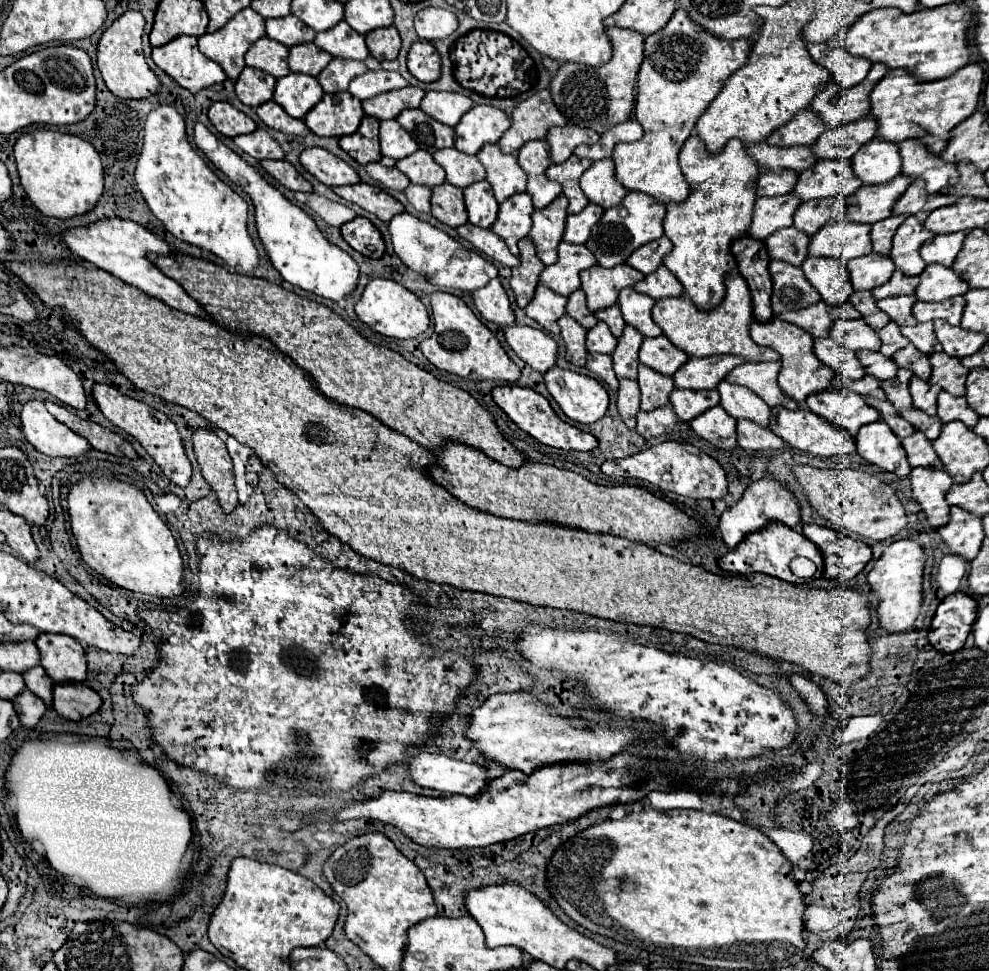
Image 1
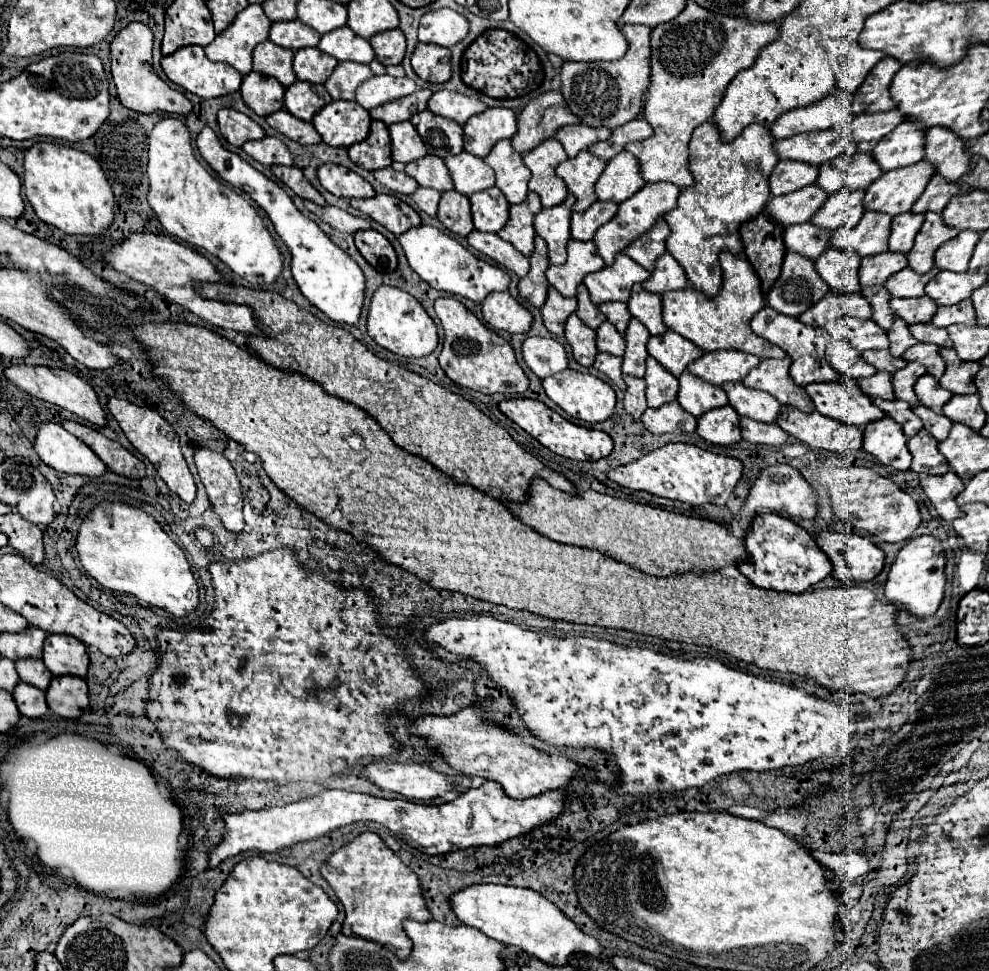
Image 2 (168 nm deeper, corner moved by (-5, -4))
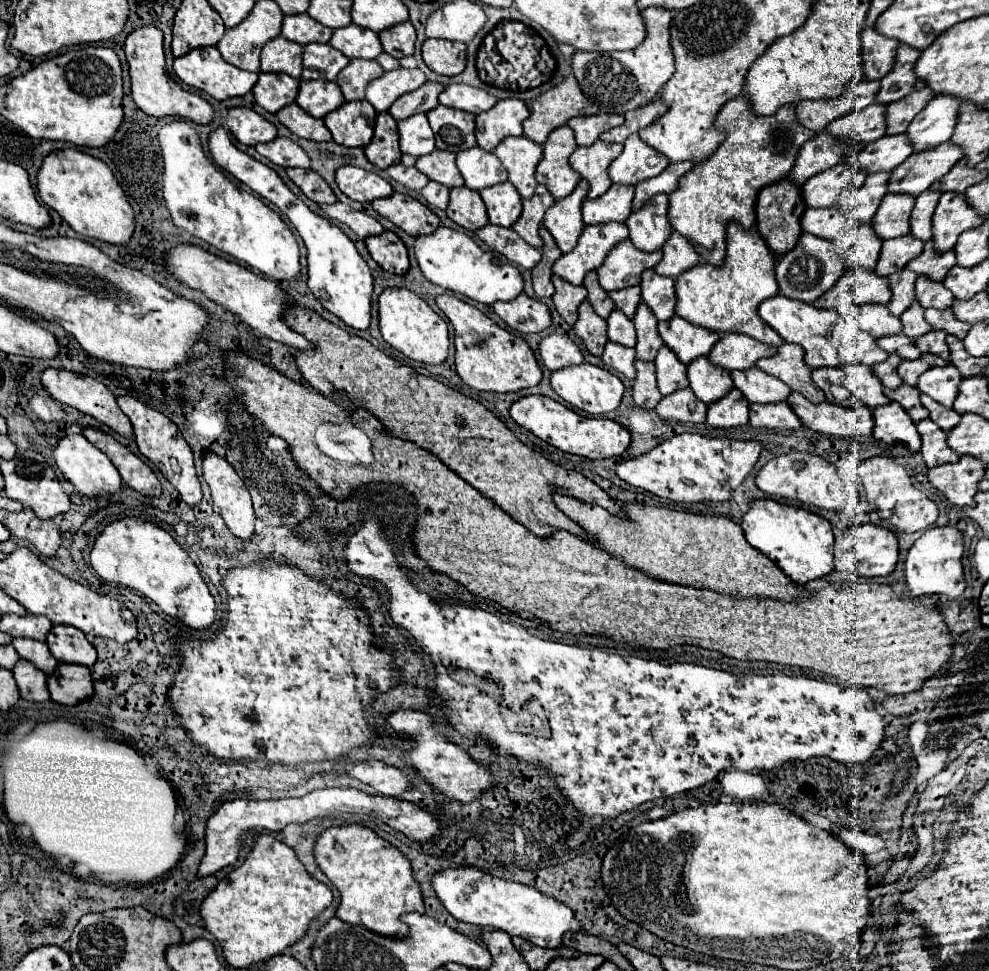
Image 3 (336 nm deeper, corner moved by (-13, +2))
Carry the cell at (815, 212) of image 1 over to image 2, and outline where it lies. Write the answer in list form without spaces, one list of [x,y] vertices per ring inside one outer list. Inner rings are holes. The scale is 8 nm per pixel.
[[[837,191],[835,195],[829,195],[827,203],[813,215],[811,223],[817,227],[821,225],[823,229],[837,229],[841,225],[851,225],[855,227],[859,219],[863,217],[863,197],[865,191]]]

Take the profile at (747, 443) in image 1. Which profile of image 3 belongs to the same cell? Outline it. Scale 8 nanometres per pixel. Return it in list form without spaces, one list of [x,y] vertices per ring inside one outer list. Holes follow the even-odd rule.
[[[769,403],[769,405],[751,405],[749,407],[749,423],[751,427],[765,427],[765,429],[785,429],[797,431],[801,421],[791,413],[787,403]]]

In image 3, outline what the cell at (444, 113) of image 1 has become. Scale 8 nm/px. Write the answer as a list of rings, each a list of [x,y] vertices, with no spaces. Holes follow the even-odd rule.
[[[459,83],[459,85],[447,85],[439,95],[439,103],[445,107],[453,107],[453,109],[479,115],[481,111],[491,109],[497,103],[497,97],[493,97],[491,93],[483,89]]]

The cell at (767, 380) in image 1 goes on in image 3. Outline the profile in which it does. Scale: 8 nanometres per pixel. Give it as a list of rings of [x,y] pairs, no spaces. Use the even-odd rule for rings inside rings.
[[[785,343],[773,357],[759,359],[755,365],[765,373],[781,379],[785,385],[807,397],[811,403],[823,403],[825,393],[811,381],[811,369],[805,365],[803,355],[805,353],[799,345]]]

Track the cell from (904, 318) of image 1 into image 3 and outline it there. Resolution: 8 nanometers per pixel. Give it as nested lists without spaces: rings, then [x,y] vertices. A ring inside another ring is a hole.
[[[919,277],[915,281],[915,297],[923,309],[947,309],[955,301],[953,293],[943,289],[943,283],[929,281],[927,277]]]

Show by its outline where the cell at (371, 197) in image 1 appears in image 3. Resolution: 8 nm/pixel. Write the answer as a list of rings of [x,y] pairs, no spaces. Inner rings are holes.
[[[393,193],[389,197],[375,199],[371,207],[413,237],[427,235],[439,227],[439,217],[411,195]]]

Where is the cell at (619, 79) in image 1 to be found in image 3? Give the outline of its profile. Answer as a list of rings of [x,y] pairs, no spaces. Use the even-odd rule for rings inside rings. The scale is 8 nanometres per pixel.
[[[649,7],[641,11],[645,23],[645,41],[631,51],[613,53],[585,53],[575,51],[573,55],[573,75],[593,105],[599,105],[599,113],[619,113],[625,115],[637,107],[653,101],[657,91],[669,81],[675,71],[673,53],[669,45],[669,23],[673,13],[659,7]]]

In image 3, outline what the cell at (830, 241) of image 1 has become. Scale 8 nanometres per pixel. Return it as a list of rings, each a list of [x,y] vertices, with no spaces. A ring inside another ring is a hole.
[[[887,193],[871,219],[871,227],[875,235],[885,239],[897,239],[909,235],[909,215],[913,209],[915,197],[895,197]]]

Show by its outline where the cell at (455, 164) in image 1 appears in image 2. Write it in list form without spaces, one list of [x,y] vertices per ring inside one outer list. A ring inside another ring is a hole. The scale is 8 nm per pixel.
[[[467,151],[445,157],[445,165],[451,171],[455,191],[459,191],[467,197],[495,185],[493,169],[483,159],[471,155]]]

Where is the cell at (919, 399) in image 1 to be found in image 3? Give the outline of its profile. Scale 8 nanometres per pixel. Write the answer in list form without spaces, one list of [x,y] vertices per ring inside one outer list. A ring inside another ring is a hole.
[[[953,365],[927,369],[927,373],[923,373],[923,377],[919,377],[917,383],[921,393],[933,397],[937,403],[945,407],[953,407],[959,385],[961,385],[961,375]]]

